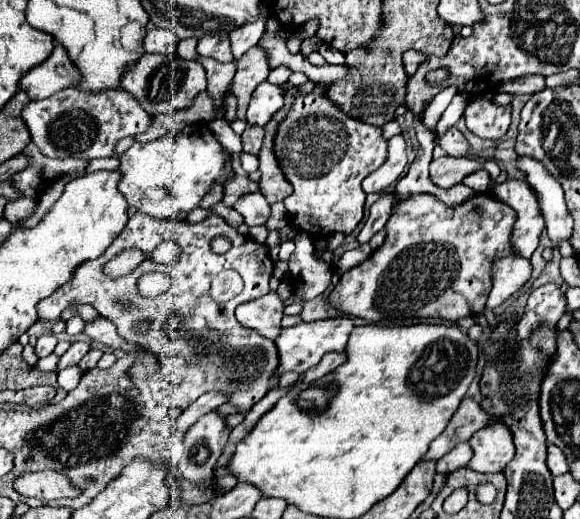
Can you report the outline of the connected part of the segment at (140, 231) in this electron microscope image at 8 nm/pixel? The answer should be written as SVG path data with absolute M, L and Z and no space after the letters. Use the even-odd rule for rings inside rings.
M136 213L122 229L122 235L118 235L118 239L114 239L114 243L98 259L90 263L82 263L82 267L78 267L78 275L74 275L74 279L66 287L62 287L62 291L56 291L50 299L44 299L38 305L38 315L40 319L56 321L60 319L66 307L88 303L102 317L110 319L118 327L118 333L124 339L132 343L140 343L144 349L158 355L160 359L158 377L166 383L166 395L158 395L158 397L166 407L186 409L206 391L222 389L230 397L230 403L236 405L240 413L246 413L272 389L274 367L278 365L278 353L270 339L262 339L260 335L254 335L252 331L238 327L234 309L240 303L258 299L266 295L266 291L270 291L268 281L272 277L272 269L274 263L268 255L268 247L256 243L238 229L226 225L226 221L216 213L210 213L204 221L194 225L188 225L186 221L178 221L178 223L156 221L150 219L148 215ZM216 235L226 235L232 241L232 249L228 253L216 255L212 251L210 241ZM164 241L174 241L180 245L180 257L174 265L160 265L148 257L144 263L140 263L140 267L134 273L118 281L102 273L104 263L116 257L122 249L138 247L146 255L150 255L156 249L156 245ZM150 271L168 273L172 277L170 287L154 299L142 297L138 293L138 279ZM120 297L130 299L132 303L130 311L118 307L116 301ZM174 309L182 313L184 327L180 329L178 339L168 339L166 335L162 335L160 339L160 325L166 323L168 315ZM140 321L150 323L146 333L134 331L134 325Z

